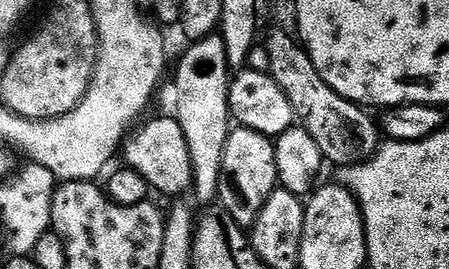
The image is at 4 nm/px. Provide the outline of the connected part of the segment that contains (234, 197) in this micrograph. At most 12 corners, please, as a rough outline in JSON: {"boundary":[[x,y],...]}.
{"boundary":[[233,127],[218,204],[242,229],[278,187],[276,145]]}

